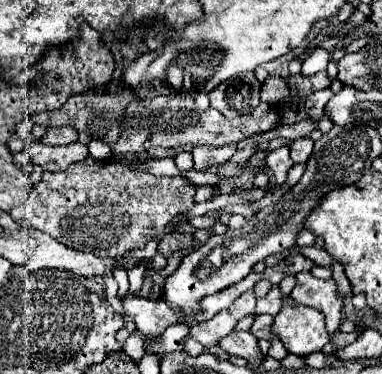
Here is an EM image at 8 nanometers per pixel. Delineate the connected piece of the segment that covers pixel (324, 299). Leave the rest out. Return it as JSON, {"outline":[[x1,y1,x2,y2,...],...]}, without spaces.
{"outline":[[302,271,296,275,298,283,292,291,292,297,298,303,310,305,314,309,320,309,326,315,326,329,328,333,336,333,340,327,340,309,342,309,342,297,336,293,336,283,334,279,322,281,312,277,308,271]]}

